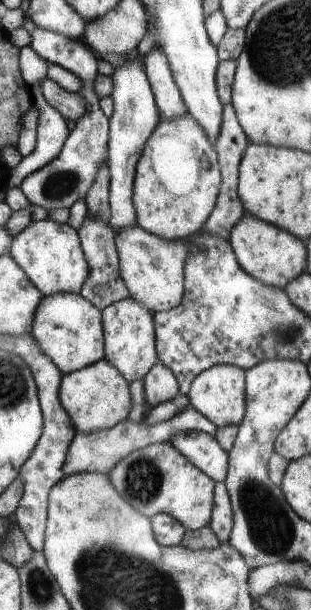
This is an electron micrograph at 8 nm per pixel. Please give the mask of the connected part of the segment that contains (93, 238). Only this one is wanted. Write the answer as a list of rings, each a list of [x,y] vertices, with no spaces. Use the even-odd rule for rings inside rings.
[[[92,214],[92,216],[85,216],[77,233],[89,266],[88,276],[79,293],[98,310],[104,310],[110,304],[130,297],[128,287],[120,272],[118,249],[114,240],[115,230],[100,216]]]

